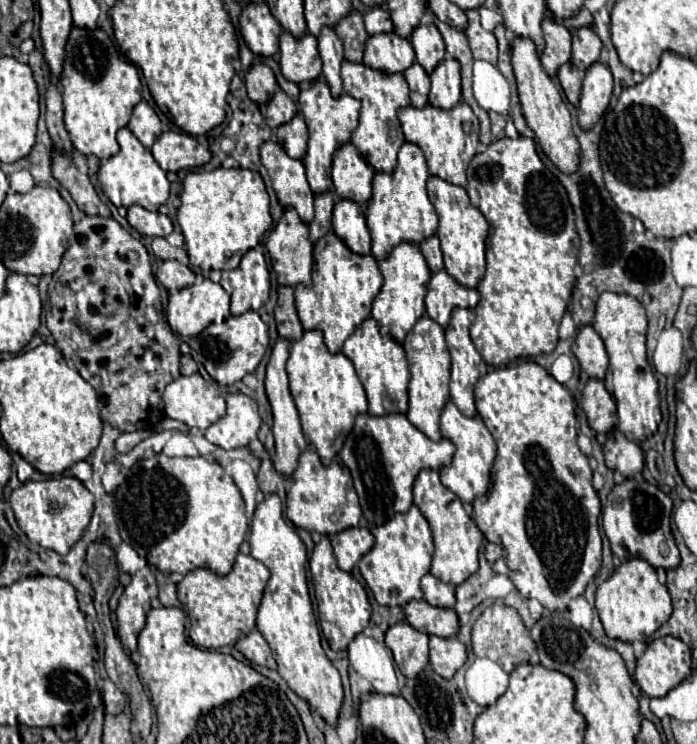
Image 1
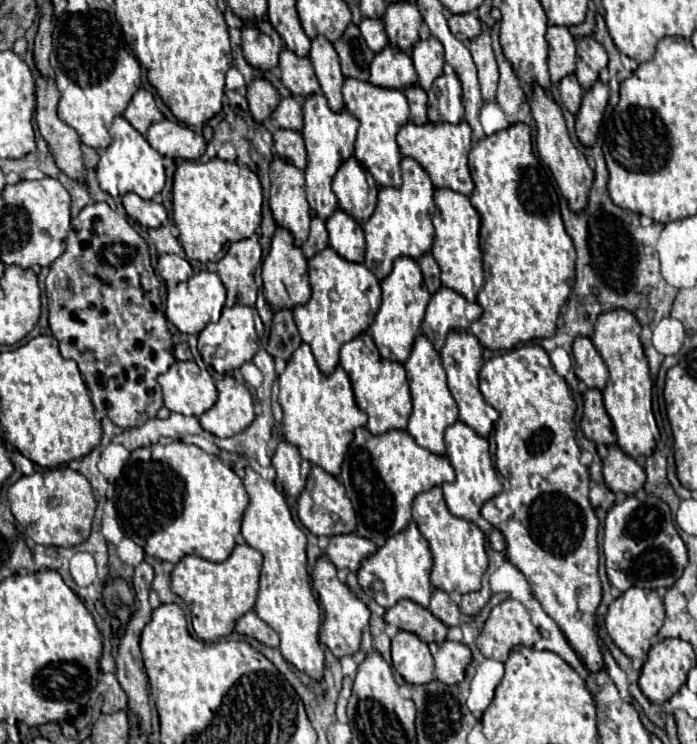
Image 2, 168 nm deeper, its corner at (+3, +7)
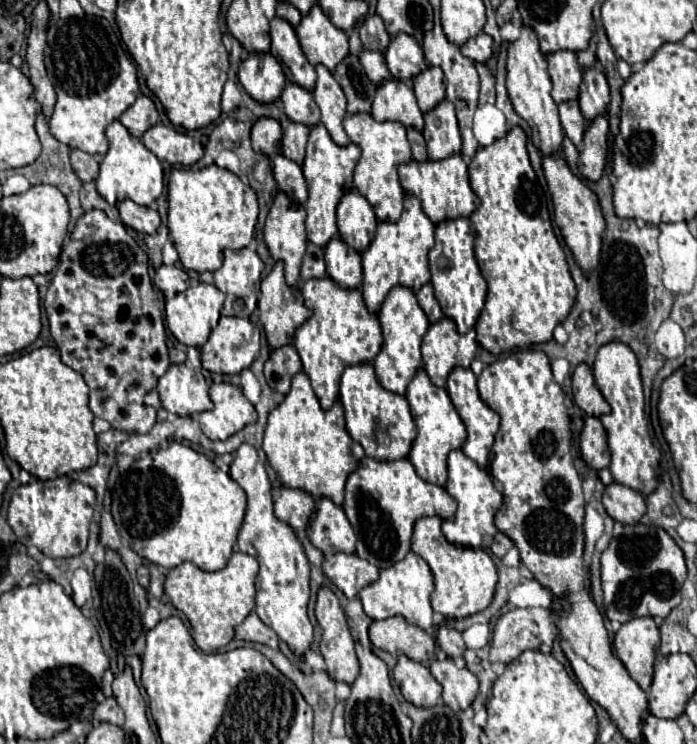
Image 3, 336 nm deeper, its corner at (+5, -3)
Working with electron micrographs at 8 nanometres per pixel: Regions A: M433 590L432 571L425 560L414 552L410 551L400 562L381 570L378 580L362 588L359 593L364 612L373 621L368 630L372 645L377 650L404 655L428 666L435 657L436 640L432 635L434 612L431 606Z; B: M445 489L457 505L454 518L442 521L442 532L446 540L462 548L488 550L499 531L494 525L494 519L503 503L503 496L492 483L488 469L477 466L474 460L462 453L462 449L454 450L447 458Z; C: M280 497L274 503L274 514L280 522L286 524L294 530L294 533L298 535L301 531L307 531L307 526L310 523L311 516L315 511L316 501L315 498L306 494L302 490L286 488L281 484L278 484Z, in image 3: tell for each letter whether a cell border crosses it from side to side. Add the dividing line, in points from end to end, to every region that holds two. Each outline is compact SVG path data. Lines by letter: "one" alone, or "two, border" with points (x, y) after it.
A: two, border (373, 621), (392, 616), (401, 616), (408, 622), (424, 630), (431, 631)
B: one
C: one

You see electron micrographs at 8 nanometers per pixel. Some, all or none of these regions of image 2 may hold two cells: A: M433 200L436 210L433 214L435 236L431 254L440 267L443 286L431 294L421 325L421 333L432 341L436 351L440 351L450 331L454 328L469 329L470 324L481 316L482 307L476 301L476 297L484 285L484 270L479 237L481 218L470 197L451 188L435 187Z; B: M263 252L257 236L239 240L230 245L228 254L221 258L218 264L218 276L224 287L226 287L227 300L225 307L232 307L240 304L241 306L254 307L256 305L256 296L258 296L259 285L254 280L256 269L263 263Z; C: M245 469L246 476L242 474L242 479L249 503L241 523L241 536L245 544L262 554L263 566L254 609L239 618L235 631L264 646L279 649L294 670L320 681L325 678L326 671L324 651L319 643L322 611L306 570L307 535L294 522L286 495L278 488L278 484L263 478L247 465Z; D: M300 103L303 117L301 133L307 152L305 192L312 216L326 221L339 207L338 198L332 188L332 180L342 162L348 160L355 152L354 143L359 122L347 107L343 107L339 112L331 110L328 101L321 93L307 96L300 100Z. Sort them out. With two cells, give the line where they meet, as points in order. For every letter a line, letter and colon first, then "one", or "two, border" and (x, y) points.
A: two, border (443, 285), (459, 293), (475, 301)
B: one
C: two, border (254, 609), (253, 611), (276, 634), (278, 639), (277, 647)
D: one

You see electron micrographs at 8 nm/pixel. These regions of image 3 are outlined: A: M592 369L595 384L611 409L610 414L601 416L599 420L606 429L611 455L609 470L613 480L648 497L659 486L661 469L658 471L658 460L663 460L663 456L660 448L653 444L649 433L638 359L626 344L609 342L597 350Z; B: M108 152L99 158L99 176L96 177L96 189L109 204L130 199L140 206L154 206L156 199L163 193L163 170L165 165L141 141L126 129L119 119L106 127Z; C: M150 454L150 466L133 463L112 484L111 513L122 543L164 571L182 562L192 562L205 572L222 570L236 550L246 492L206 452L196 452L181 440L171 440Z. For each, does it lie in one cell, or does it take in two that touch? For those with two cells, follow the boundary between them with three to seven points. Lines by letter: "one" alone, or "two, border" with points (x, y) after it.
A: one
B: one
C: one

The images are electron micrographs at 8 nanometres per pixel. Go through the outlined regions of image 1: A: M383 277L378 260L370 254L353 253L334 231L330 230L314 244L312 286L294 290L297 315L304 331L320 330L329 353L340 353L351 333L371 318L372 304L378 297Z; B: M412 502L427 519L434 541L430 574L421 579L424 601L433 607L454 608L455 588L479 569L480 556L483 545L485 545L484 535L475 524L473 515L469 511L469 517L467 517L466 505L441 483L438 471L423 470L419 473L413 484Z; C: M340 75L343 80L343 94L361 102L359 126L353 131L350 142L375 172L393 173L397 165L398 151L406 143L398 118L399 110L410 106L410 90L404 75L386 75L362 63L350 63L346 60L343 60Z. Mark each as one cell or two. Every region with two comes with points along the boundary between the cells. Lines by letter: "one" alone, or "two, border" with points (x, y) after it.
A: one
B: two, border (430, 574), (443, 581), (455, 587)
C: one

